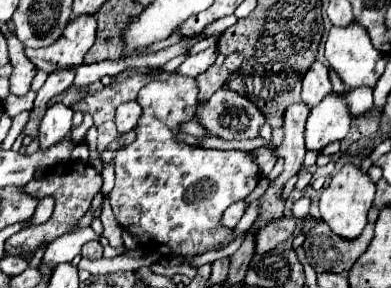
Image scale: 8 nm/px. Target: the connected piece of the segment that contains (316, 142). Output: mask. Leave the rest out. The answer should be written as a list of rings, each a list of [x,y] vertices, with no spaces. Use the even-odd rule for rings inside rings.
[[[328,93],[316,107],[312,107],[306,121],[306,147],[318,151],[332,141],[346,137],[352,123],[346,93]]]

